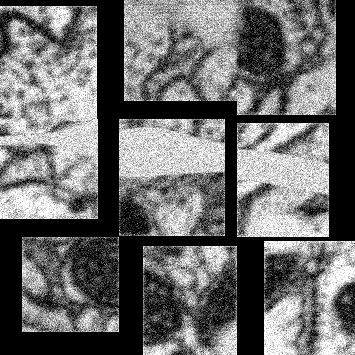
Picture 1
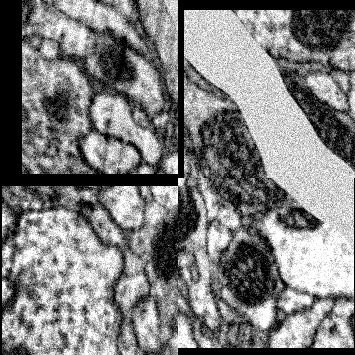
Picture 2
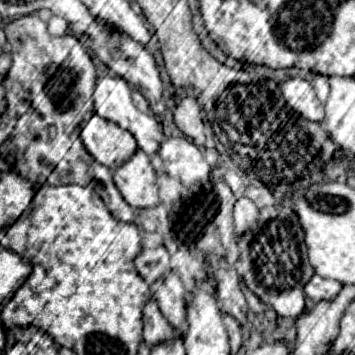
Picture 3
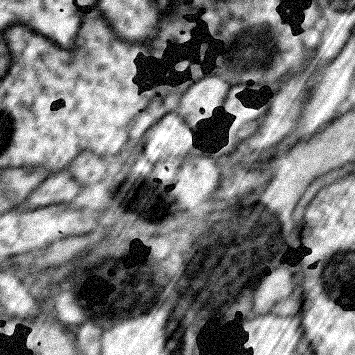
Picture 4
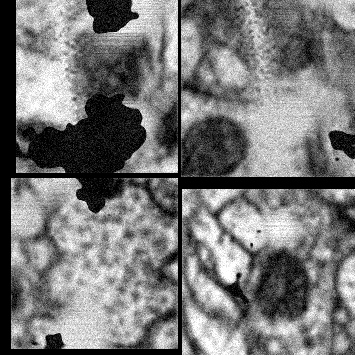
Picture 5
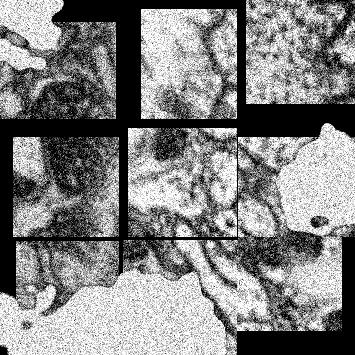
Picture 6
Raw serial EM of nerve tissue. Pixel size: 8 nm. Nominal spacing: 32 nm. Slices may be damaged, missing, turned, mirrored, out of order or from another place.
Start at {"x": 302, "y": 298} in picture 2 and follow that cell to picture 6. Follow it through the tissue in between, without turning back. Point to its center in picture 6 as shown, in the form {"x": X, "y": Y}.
{"x": 6, "y": 102}

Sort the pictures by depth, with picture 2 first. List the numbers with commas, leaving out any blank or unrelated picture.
2, 3, 4, 5, 1, 6

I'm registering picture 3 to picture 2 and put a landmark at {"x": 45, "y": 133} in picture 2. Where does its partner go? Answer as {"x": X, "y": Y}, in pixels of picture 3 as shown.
{"x": 46, "y": 116}

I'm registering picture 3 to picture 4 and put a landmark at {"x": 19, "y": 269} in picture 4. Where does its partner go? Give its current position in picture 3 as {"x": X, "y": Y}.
{"x": 244, "y": 348}

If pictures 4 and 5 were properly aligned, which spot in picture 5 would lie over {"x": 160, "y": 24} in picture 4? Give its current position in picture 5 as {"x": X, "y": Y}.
{"x": 332, "y": 204}

